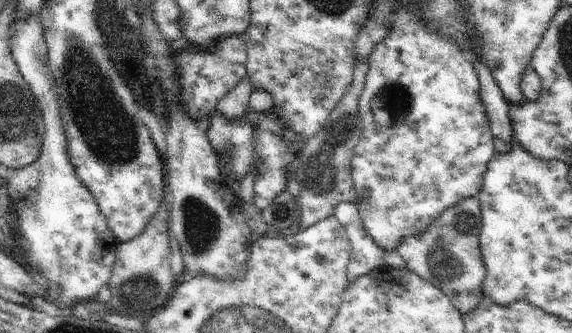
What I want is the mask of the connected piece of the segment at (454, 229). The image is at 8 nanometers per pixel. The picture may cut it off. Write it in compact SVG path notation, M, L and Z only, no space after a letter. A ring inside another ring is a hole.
M477 196L465 199L437 217L419 236L408 236L400 245L407 269L440 288L463 316L470 313L483 296L487 272L479 235L482 227L481 203Z

